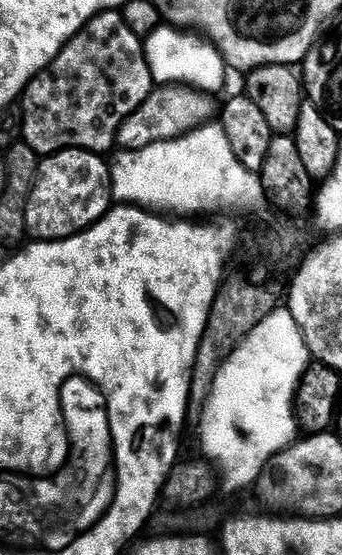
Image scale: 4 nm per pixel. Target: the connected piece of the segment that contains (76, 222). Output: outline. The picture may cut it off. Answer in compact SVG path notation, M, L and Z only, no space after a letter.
M65 149L38 162L26 204L26 231L40 241L63 241L101 221L112 208L110 165L105 156L86 149Z

